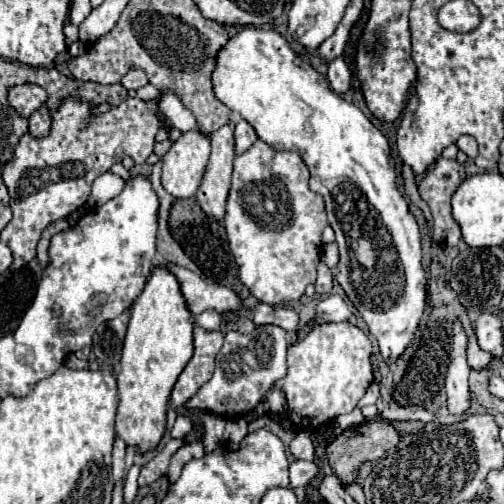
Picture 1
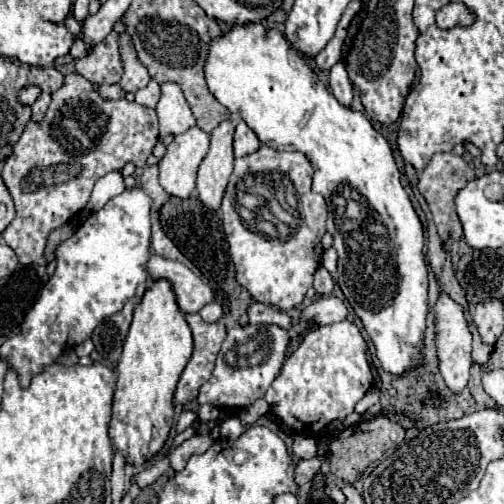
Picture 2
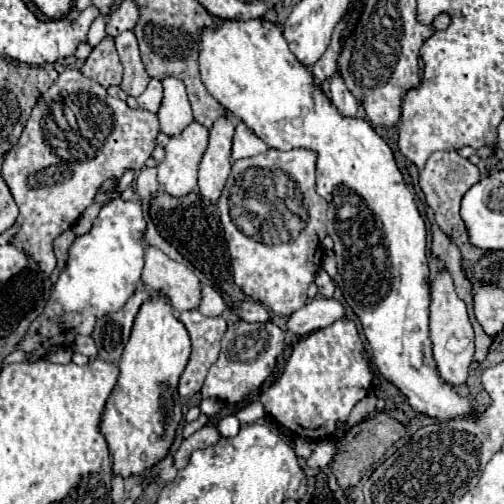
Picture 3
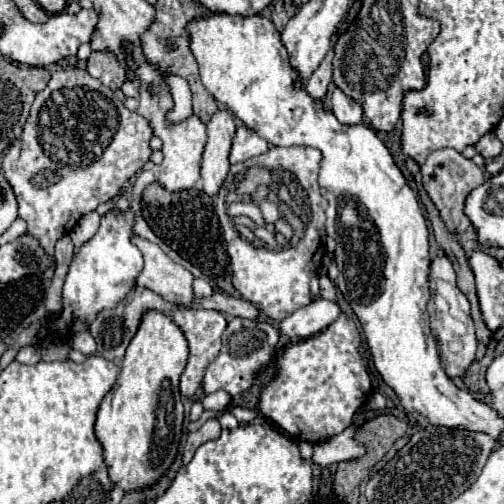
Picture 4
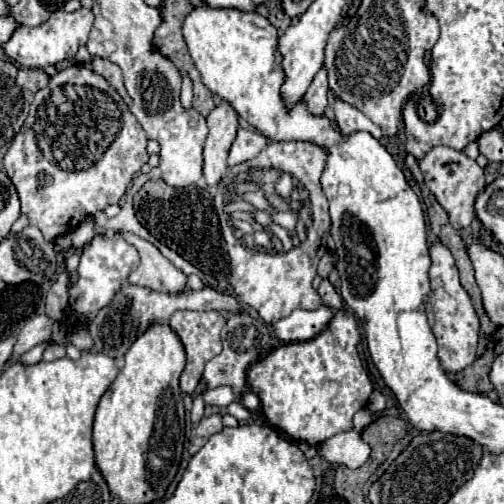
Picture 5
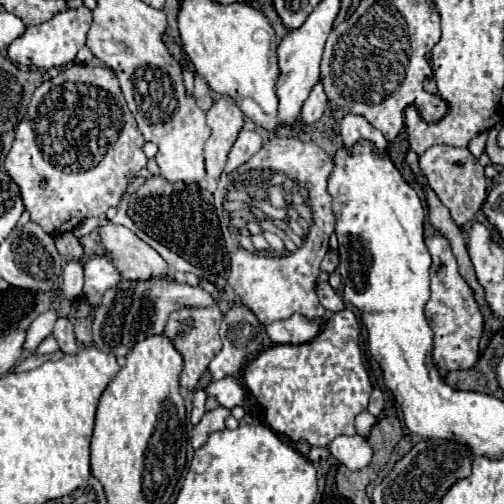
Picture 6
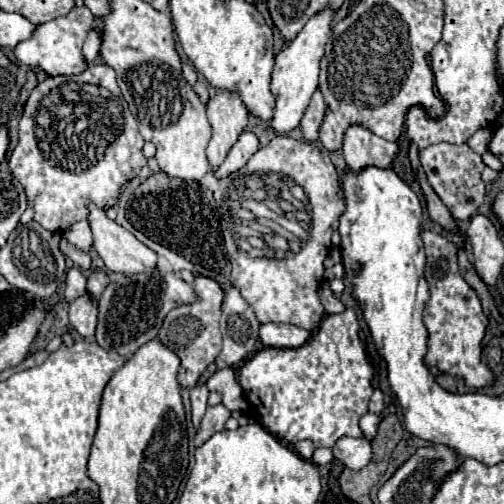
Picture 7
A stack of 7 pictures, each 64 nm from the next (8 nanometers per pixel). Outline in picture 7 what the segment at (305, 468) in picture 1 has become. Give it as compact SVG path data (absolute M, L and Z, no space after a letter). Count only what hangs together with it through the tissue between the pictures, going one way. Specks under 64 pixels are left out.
M340 438L334 448L334 458L352 470L364 468L372 458L372 446L366 438Z

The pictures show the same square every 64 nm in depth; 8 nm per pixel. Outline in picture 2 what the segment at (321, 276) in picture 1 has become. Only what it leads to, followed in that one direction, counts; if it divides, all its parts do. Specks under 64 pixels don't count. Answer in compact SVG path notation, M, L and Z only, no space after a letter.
M320 266L314 274L314 288L320 296L330 296L332 290L334 290L334 280L332 280L332 276L328 274L328 270L324 266Z

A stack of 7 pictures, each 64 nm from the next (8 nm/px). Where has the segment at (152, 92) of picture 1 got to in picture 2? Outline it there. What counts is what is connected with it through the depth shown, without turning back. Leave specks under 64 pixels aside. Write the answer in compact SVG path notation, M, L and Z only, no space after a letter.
M150 80L150 84L146 88L136 92L136 102L146 108L156 108L158 100L160 100L160 84L154 80Z

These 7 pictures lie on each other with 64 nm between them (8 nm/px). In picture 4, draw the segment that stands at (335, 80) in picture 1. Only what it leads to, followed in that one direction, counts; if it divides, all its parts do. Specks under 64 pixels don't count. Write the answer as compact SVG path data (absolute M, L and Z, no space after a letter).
M338 88L332 94L332 114L340 120L340 124L344 126L352 126L352 124L364 124L364 116L362 116L362 108L360 104L356 104L352 98L344 96Z

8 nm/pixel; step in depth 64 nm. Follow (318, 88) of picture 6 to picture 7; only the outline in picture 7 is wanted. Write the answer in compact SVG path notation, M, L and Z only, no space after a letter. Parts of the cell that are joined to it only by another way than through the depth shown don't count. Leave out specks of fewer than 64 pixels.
M316 90L312 100L310 100L310 106L300 122L300 132L302 132L302 138L306 142L314 142L318 140L318 128L322 124L322 118L324 118L324 110L326 110L326 104L324 104L324 98L322 94Z

